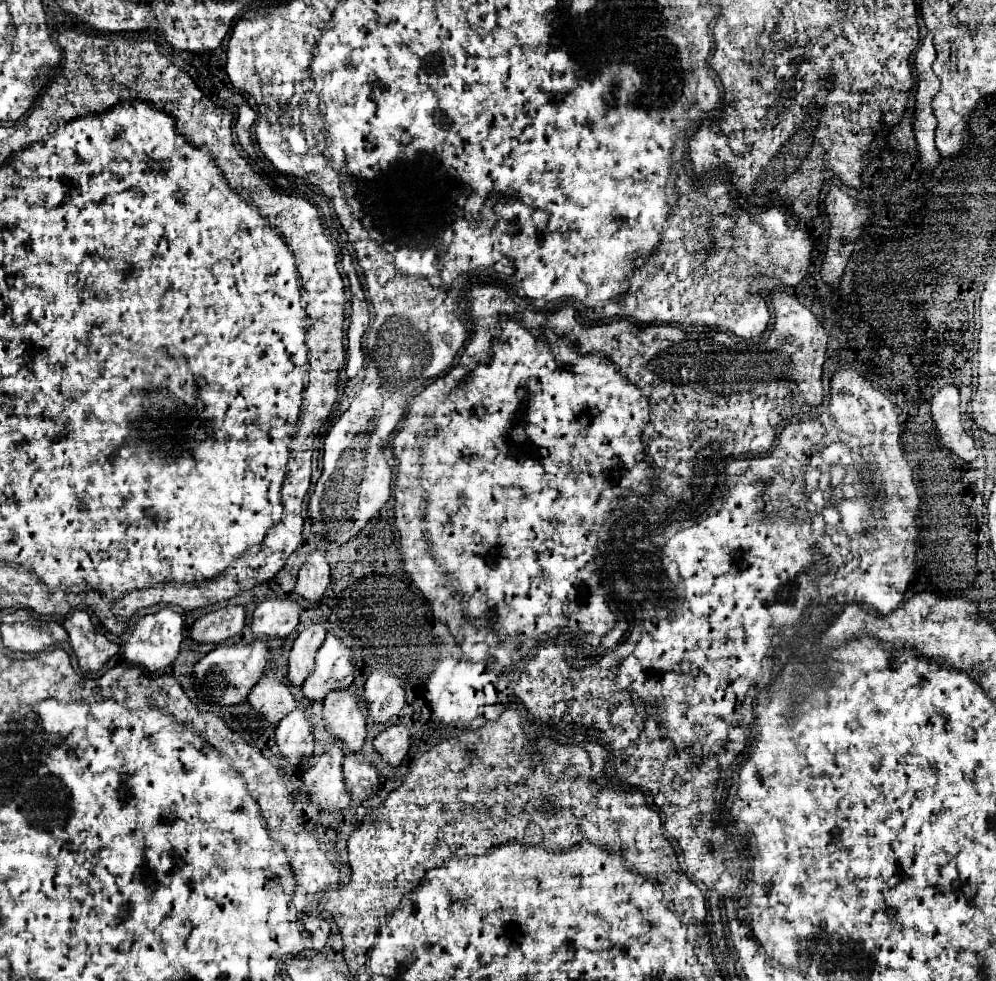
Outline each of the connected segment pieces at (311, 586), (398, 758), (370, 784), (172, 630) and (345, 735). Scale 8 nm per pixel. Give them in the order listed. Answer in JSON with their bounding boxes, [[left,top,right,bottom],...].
[[295,547,329,601],[373,721,409,767],[343,753,379,803],[121,607,183,673],[323,685,367,751]]

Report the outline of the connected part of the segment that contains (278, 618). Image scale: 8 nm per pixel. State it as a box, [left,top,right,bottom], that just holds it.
[253,595,301,639]

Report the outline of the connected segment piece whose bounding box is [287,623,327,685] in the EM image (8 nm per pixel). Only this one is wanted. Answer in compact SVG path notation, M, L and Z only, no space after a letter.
M313 623L297 635L289 653L289 669L287 669L289 683L303 685L303 681L313 671L315 651L321 647L325 635L327 635L327 629L321 623Z

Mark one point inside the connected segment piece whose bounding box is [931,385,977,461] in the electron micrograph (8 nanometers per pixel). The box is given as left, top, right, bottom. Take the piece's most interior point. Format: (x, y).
(945, 411)

